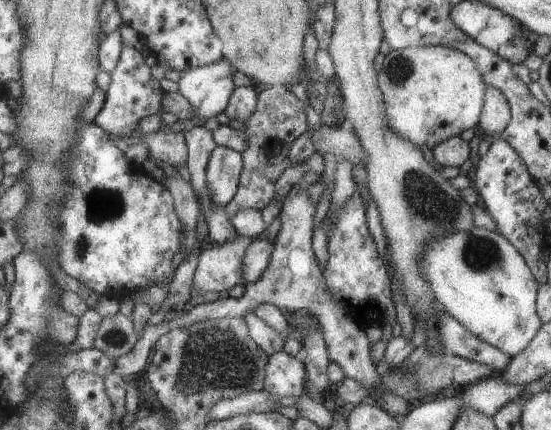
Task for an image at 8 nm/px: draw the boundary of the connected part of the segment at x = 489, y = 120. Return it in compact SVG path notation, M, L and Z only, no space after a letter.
M487 87L483 104L483 111L479 120L480 126L492 135L502 132L510 122L511 108L506 97L500 90Z

